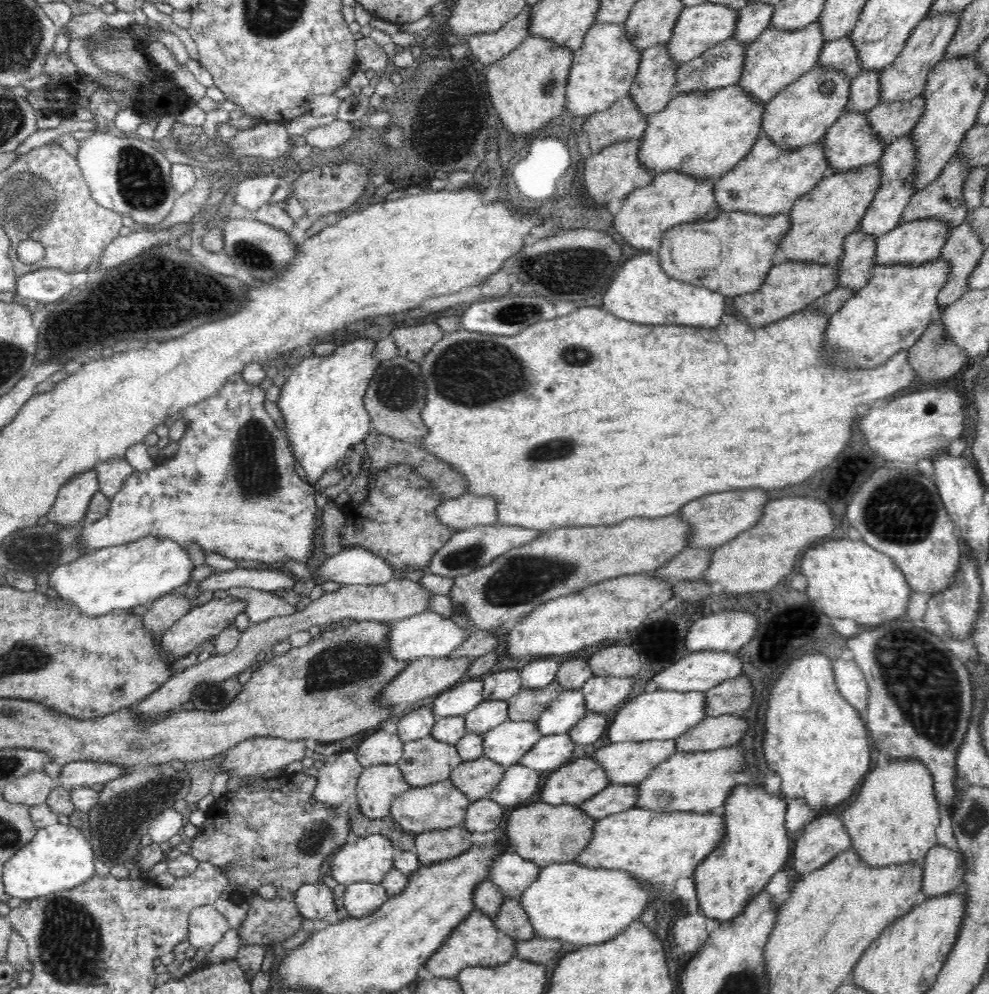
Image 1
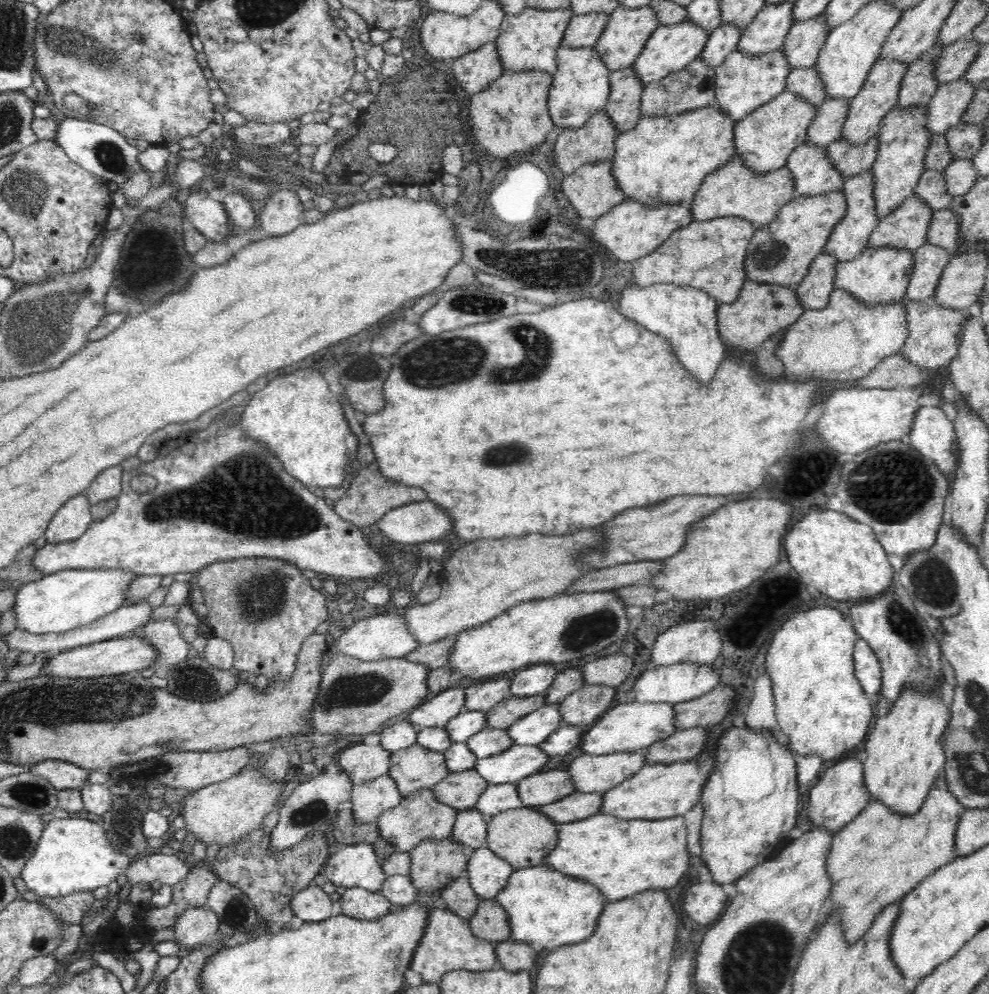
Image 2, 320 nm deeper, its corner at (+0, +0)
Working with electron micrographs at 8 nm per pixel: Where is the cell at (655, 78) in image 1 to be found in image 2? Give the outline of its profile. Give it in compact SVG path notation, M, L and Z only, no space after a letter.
M631 66L609 74L610 99L603 107L618 134L633 130L642 118L640 102L645 85Z

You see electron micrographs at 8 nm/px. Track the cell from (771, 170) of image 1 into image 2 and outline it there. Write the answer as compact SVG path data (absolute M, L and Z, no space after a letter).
M738 154L726 165L704 177L700 188L692 198L693 220L708 221L713 218L736 216L745 218L760 229L778 216L779 210L793 199L793 174L786 166L770 172L756 174Z

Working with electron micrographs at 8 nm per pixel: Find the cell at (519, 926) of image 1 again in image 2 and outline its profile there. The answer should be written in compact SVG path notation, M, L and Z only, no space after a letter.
M481 899L478 910L468 919L473 935L498 943L510 940L509 916L496 899Z

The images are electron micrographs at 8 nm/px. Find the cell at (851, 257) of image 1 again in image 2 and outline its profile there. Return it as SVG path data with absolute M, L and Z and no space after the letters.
M825 252L820 253L809 266L806 276L794 286L804 310L820 310L828 304L830 293L835 289L833 280L838 261Z

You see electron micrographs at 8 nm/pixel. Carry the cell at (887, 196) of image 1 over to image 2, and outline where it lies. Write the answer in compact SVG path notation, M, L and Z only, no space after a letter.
M870 169L848 177L840 191L845 194L847 200L846 214L837 226L834 226L834 232L828 237L823 252L837 258L840 262L844 262L852 260L866 248L870 234L873 234L874 229L878 226L879 218L875 213L873 197L873 171Z

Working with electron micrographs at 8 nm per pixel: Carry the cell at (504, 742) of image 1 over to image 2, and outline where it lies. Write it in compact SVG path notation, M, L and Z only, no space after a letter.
M484 728L466 740L466 746L477 758L488 758L508 750L513 744L508 730Z

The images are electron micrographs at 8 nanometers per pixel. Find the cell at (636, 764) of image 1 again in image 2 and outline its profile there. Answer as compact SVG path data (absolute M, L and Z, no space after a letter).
M645 748L600 756L583 753L572 760L567 773L576 791L604 793L636 774L645 765L645 758Z

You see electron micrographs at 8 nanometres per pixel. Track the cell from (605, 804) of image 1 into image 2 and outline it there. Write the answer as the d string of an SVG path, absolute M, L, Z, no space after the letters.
M575 790L556 802L531 807L531 809L545 814L552 822L558 822L561 825L593 817L601 809L602 801L602 792L590 794Z

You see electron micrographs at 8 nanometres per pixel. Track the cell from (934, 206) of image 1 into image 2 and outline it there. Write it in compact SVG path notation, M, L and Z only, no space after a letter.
M911 194L892 214L888 214L878 221L878 226L874 229L873 234L870 234L866 247L882 248L882 246L889 246L890 248L916 250L919 246L928 243L928 226L930 226L933 212L934 210L921 202L920 198Z

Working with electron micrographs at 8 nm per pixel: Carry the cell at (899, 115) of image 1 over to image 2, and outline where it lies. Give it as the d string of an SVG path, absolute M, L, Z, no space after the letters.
M874 136L864 144L848 144L845 140L836 140L825 146L826 157L832 161L844 178L860 174L872 168L877 156L878 139Z

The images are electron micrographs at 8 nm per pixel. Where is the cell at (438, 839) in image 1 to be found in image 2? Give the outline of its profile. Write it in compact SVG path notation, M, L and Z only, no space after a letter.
M453 839L422 840L411 851L409 877L419 890L434 894L449 885L455 878L465 875L469 857L464 854L464 845Z

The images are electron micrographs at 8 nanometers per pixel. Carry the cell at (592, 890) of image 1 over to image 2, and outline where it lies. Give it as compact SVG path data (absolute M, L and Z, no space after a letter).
M546 864L516 869L495 899L509 916L510 940L540 944L545 949L586 940L594 932L598 917L609 902L597 886L562 874Z

